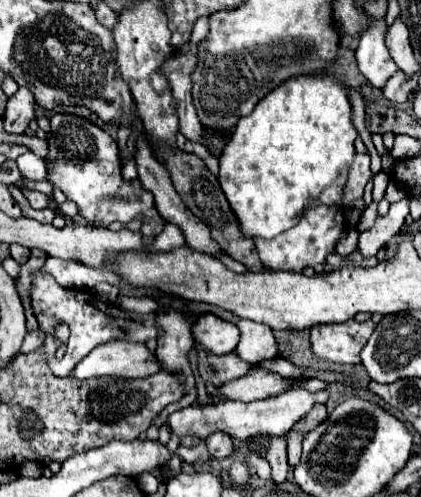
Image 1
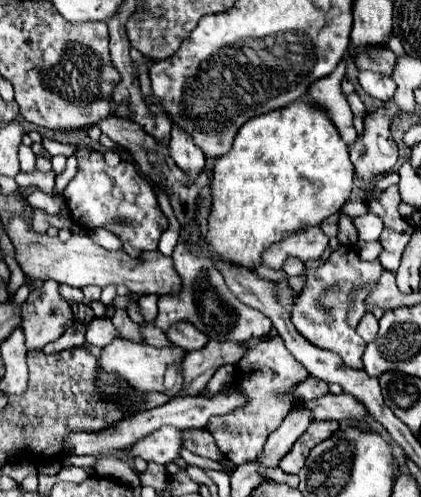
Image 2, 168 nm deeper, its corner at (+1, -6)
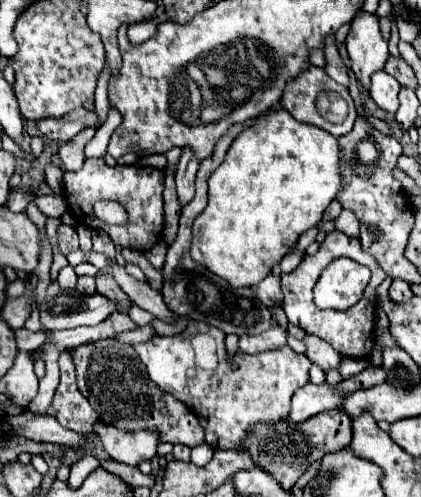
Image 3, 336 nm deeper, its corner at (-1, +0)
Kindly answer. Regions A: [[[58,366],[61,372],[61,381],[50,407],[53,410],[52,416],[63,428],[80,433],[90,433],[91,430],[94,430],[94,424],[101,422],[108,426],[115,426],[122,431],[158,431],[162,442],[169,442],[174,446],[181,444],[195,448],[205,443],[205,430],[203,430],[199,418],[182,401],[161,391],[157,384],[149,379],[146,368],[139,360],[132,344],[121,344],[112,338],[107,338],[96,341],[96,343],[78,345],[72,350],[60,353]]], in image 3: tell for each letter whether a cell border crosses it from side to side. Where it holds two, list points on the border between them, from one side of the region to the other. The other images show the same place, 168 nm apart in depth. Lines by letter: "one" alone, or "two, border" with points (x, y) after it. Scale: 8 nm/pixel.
A: two, border (70, 350), (78, 390), (86, 398), (99, 421)

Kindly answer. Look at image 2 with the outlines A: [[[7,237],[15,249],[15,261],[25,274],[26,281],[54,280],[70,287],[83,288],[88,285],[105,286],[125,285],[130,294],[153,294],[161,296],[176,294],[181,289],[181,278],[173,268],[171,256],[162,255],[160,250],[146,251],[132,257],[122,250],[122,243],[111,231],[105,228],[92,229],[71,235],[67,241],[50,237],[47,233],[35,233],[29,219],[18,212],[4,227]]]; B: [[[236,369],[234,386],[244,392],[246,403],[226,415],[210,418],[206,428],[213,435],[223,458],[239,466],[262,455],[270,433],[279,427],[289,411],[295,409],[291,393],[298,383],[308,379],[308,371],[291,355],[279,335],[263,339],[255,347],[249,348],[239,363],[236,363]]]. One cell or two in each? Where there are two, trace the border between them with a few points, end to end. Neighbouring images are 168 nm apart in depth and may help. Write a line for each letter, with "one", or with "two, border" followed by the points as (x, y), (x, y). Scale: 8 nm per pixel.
A: two, border (87, 231), (88, 235), (100, 246), (108, 250), (121, 250)
B: one

